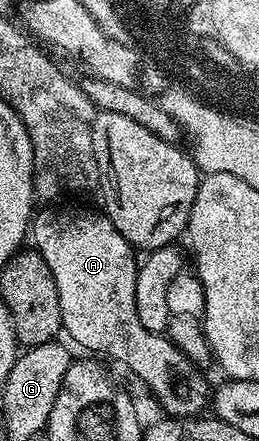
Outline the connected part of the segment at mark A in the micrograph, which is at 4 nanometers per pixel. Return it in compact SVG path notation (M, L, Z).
M40 208L35 211L30 227L30 242L33 242L35 253L42 256L42 260L46 260L46 264L50 268L50 272L54 276L54 284L58 284L58 304L62 308L62 330L65 335L69 334L78 345L81 346L81 351L91 352L96 356L103 356L105 359L113 358L116 362L124 362L124 366L133 374L134 377L140 378L140 382L156 397L158 405L164 409L165 415L173 418L191 418L200 416L205 413L206 407L210 402L210 386L203 378L201 367L196 363L191 362L180 349L172 343L171 338L164 334L155 334L146 328L142 328L142 320L138 320L138 312L136 311L136 301L134 300L134 288L136 287L136 272L138 269L138 254L137 251L124 239L122 232L118 232L118 228L114 228L114 224L108 215L103 212L97 214L55 214L52 208Z

